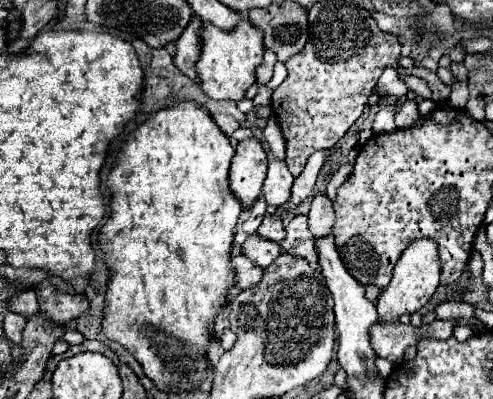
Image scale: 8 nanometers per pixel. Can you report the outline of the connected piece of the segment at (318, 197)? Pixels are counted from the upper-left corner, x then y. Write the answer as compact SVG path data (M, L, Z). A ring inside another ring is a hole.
M325 192L315 194L315 198L311 202L311 210L309 210L309 230L315 236L327 234L327 232L331 232L333 222L335 222L333 202L327 198Z

